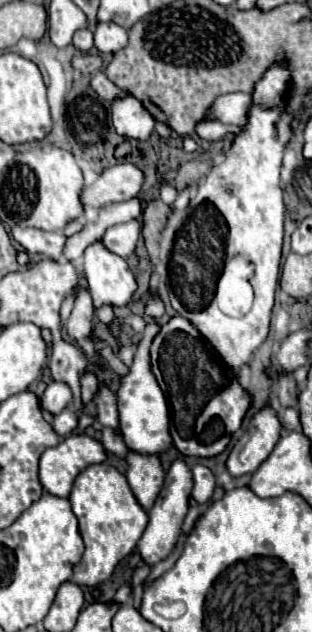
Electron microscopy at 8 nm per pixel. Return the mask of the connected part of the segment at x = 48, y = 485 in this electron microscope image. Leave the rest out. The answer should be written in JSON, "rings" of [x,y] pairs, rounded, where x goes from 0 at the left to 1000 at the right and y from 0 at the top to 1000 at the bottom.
{"rings":[[[231,687],[186,706],[154,709],[128,725],[135,769],[192,788],[218,788],[237,756],[282,737],[340,728],[327,699],[282,687]]]}

